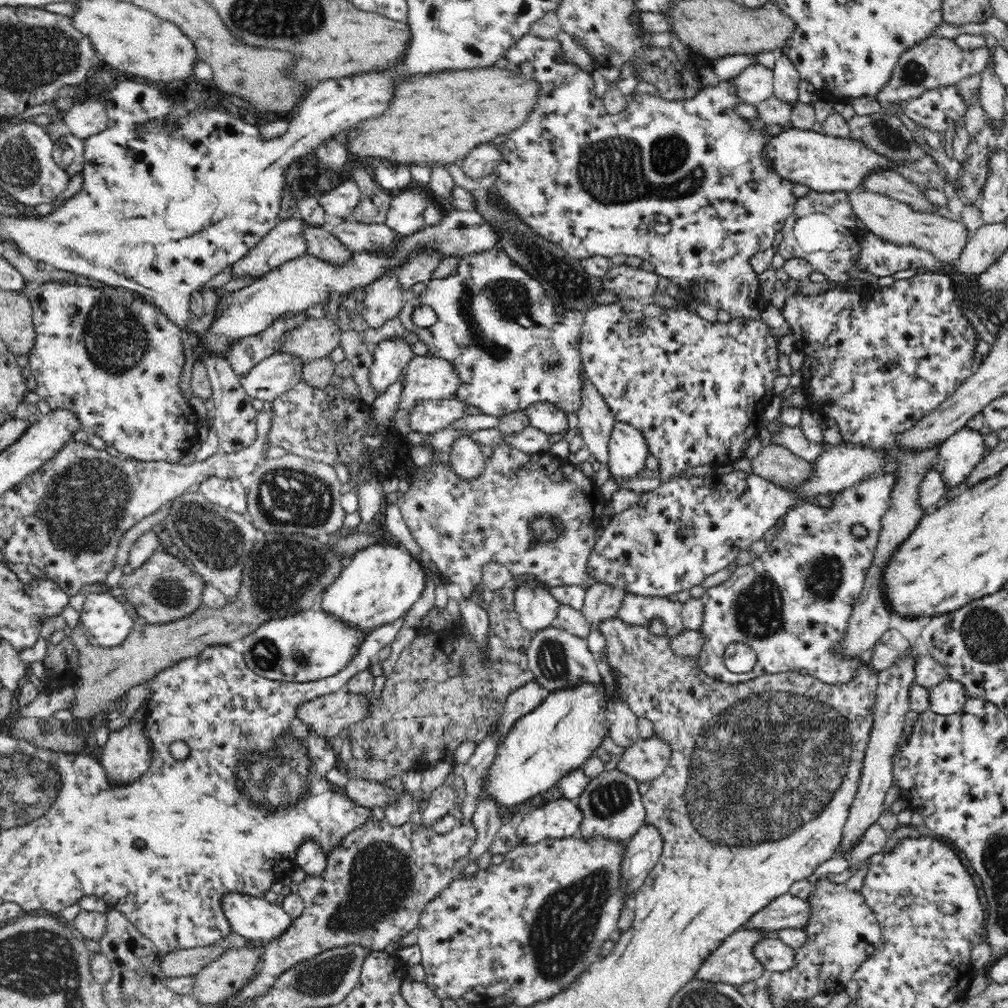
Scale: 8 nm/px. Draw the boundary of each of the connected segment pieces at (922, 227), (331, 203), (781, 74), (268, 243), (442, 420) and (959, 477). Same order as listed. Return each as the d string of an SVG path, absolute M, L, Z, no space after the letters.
M870 190L847 192L852 211L856 219L865 224L866 231L898 246L912 245L931 252L936 260L951 264L960 258L960 252L966 244L968 232L962 221L956 222L941 215L926 214L914 211L914 208L902 201L890 198Z
M352 181L337 184L332 190L320 195L318 202L326 214L347 220L355 212L360 200L360 189Z
M777 51L772 72L774 95L788 104L795 104L801 80L795 64L783 52Z
M292 217L280 221L244 258L233 266L235 276L261 276L307 253L305 230L316 227Z
M426 399L408 415L409 426L414 432L432 434L451 427L466 415L466 403L457 399Z
M960 428L939 446L934 469L942 475L947 490L964 482L986 456L984 434L973 428Z

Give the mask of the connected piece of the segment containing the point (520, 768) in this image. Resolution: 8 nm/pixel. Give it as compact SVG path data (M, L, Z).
M582 680L580 684L552 690L549 695L532 712L520 716L508 730L496 750L494 762L486 772L486 778L482 778L482 794L478 796L480 801L496 801L499 807L516 807L526 803L527 800L547 792L555 790L559 780L569 774L570 771L580 769L584 761L592 757L594 751L602 746L602 742L608 740L609 730L606 722L612 717L611 707L620 696L620 682L611 686L592 684Z

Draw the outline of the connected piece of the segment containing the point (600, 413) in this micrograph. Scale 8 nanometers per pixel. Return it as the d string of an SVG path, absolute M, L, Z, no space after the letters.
M587 377L584 383L586 388L582 388L582 408L577 413L577 427L590 454L602 466L610 468L609 438L617 420Z

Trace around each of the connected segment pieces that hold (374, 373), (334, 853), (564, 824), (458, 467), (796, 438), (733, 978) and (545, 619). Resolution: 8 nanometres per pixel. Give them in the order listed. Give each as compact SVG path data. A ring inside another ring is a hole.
M404 338L384 340L375 346L370 366L370 384L377 396L404 374L414 356L412 346L408 345Z
M373 818L354 829L330 853L326 853L326 870L321 876L308 875L299 883L297 894L305 904L302 914L292 918L292 923L280 936L266 943L256 978L239 995L245 998L260 996L274 984L276 976L302 960L314 959L326 950L362 946L368 952L392 954L395 947L401 944L402 938L418 926L426 904L456 879L454 864L458 859L469 857L476 838L477 832L468 822L458 824L443 834L437 834L432 827L423 828L410 823L394 827L385 819L378 821Z
M562 796L517 820L516 834L522 845L529 846L548 838L562 840L577 836L582 820L576 802Z
M460 437L448 448L451 468L466 482L478 480L486 470L486 456L471 437Z
M780 423L780 432L778 433L770 433L764 425L760 426L758 438L764 444L767 444L769 440L773 440L776 445L787 448L799 458L812 464L820 458L819 454L825 448L822 443L808 439L802 433L801 427L786 427L782 423Z
M740 929L725 940L698 966L694 978L713 983L738 985L757 979L764 968L755 958L754 946L762 936L775 936L775 932Z
M524 580L513 592L519 623L534 633L548 628L556 619L560 603L540 580Z

